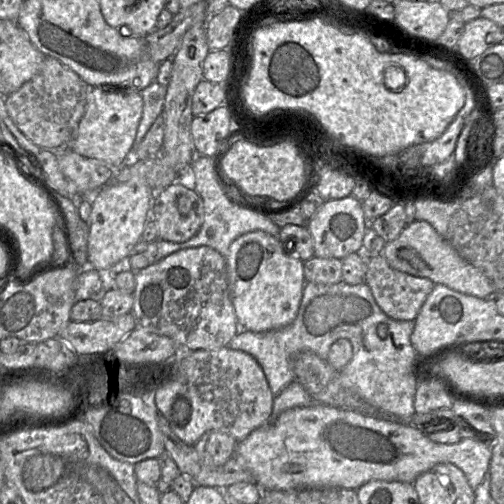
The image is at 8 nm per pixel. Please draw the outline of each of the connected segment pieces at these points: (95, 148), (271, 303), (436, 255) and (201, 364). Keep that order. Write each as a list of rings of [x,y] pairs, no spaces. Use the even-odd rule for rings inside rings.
[[[91,87],[77,136],[66,148],[83,157],[103,161],[112,168],[120,168],[133,147],[142,111],[141,91],[119,87]]]
[[[264,231],[245,233],[230,244],[226,261],[230,298],[241,329],[265,332],[283,328],[295,320],[306,284],[304,261],[299,257],[291,257],[290,251],[285,249],[285,245],[278,238]]]
[[[414,220],[407,224],[397,238],[385,242],[381,253],[391,268],[428,278],[434,284],[443,284],[460,293],[484,299],[494,292],[491,281],[483,272],[463,259],[427,221]]]
[[[227,346],[213,350],[201,349],[195,351],[180,351],[176,357],[173,359],[167,359],[156,367],[150,382],[154,391],[154,404],[158,413],[161,413],[166,418],[171,430],[180,440],[192,446],[202,437],[205,432],[210,430],[225,432],[232,436],[236,442],[245,439],[253,430],[261,427],[269,421],[272,413],[273,400],[275,397],[269,388],[265,374],[257,360],[246,352],[234,350]]]

